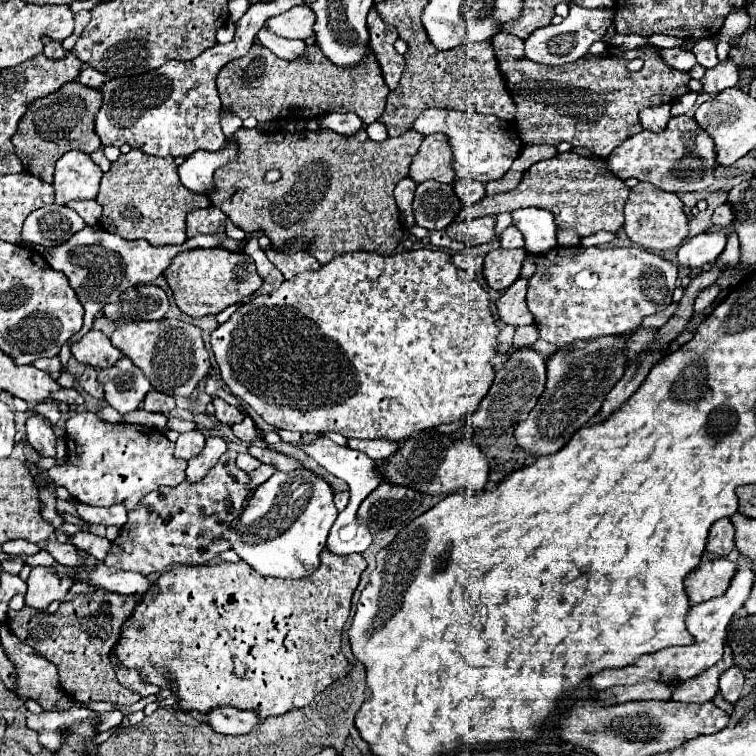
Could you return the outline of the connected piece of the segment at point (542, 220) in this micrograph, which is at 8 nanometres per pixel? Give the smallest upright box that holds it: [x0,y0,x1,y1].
[513,208,557,254]

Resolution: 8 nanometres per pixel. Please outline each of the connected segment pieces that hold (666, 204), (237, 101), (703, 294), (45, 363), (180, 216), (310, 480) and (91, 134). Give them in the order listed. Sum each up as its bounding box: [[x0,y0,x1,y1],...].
[[623,182,689,250],[217,40,389,126],[695,284,721,312],[33,356,61,374],[95,148,211,246],[225,468,337,578],[11,82,103,182]]

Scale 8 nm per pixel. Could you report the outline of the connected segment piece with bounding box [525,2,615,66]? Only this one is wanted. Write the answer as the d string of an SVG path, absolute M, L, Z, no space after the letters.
M569 4L569 16L559 24L559 26L543 26L535 30L527 40L525 40L525 58L537 62L537 64L547 64L547 66L561 66L575 62L583 58L593 42L605 40L607 30L615 18L613 10L587 10L577 4Z

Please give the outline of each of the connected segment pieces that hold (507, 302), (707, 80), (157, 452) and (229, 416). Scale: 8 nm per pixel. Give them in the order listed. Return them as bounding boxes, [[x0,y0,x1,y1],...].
[[495,280,533,328],[701,60,739,94],[47,412,187,510],[213,398,245,424]]

